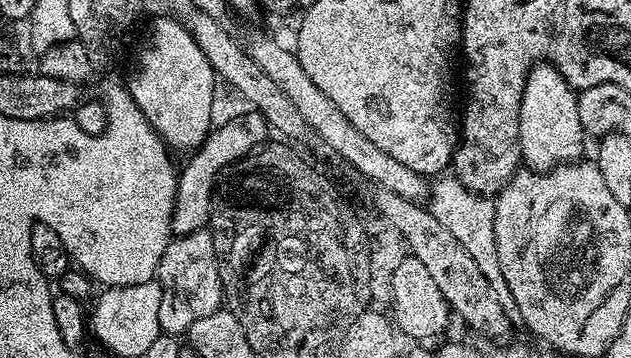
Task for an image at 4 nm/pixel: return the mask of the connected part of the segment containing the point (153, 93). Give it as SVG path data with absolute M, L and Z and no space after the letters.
M170 16L160 17L138 52L128 87L136 106L140 106L140 114L148 118L167 149L179 148L183 154L190 154L201 147L212 129L214 84L212 66L185 23Z

